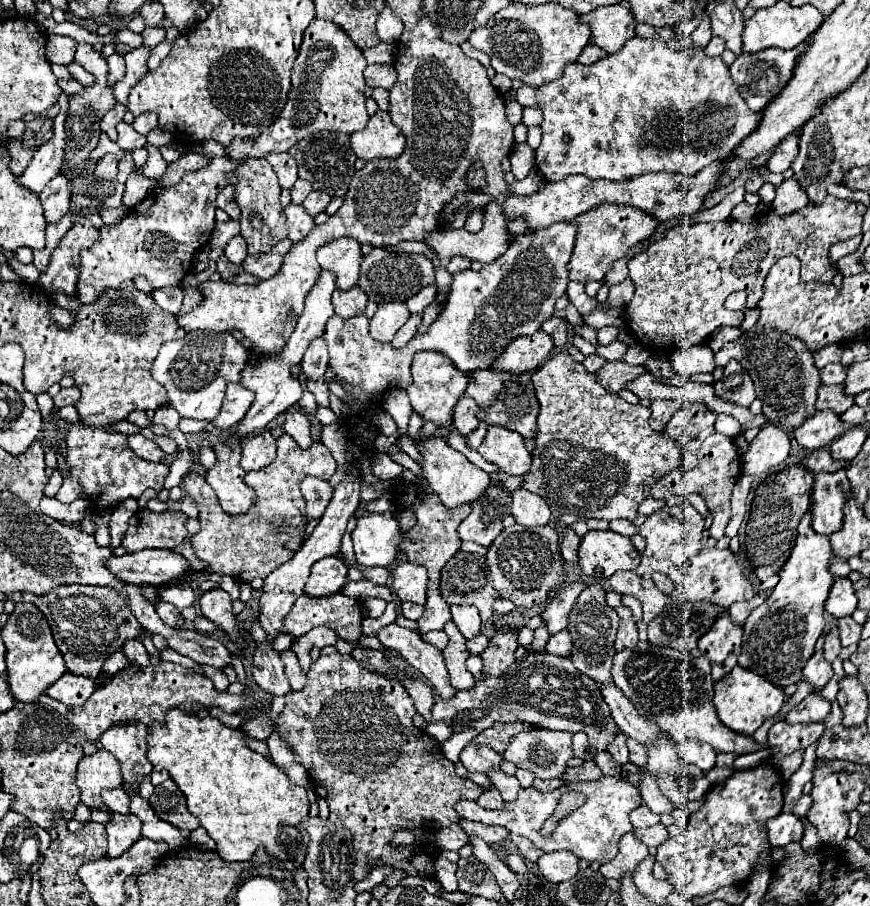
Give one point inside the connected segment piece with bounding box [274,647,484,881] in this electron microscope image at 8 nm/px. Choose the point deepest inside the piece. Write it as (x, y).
(351, 728)

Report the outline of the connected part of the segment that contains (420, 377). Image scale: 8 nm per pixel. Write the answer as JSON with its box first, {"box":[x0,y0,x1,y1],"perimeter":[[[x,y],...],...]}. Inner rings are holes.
{"box":[406,351,468,427],"perimeter":[[[418,351],[412,361],[412,383],[406,393],[410,397],[412,409],[420,413],[424,421],[432,421],[436,425],[448,427],[452,423],[452,409],[456,401],[464,395],[468,385],[468,375],[458,371],[456,365],[438,351]]]}

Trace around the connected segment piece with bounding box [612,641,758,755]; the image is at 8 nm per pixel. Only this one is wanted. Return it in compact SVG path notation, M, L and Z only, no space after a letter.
M638 641L634 649L624 649L616 653L612 677L618 689L632 701L632 705L658 723L662 731L666 731L676 743L682 739L696 739L710 743L718 753L750 753L758 749L756 741L748 735L734 733L716 715L712 705L712 673L710 661L706 657L690 657L676 649L656 647L652 643Z

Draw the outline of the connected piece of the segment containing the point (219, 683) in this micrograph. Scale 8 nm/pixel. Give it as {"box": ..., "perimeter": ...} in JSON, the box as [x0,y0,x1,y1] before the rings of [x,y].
{"box":[198,665,230,691],"perimeter":[[[198,665],[198,671],[202,671],[202,675],[206,675],[208,679],[212,679],[216,691],[224,691],[230,685],[228,679],[226,679],[226,675],[222,671],[218,671],[218,669],[210,669],[206,665]]]}

